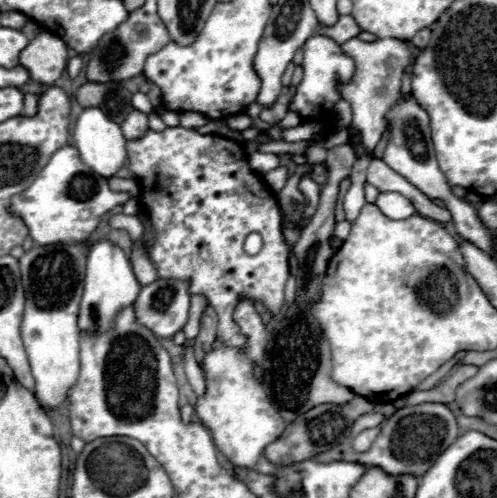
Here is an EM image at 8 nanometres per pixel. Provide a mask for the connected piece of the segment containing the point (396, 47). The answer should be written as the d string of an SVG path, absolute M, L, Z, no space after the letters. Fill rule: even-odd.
M352 38L342 44L342 52L350 56L356 64L356 70L348 82L338 82L336 90L344 100L350 102L352 112L354 112L354 126L362 132L362 144L364 144L364 154L356 158L356 164L352 166L350 172L350 188L344 198L344 212L346 220L354 222L360 214L360 180L366 180L366 168L370 160L374 158L374 148L380 142L384 130L386 130L386 112L394 106L400 94L400 78L404 68L410 64L410 50L406 42L386 38L386 40L376 40L376 42L362 42L358 38Z

